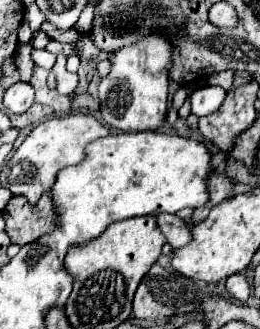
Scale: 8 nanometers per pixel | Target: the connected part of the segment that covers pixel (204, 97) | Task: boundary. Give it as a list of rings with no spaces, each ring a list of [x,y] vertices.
[[[212,85],[200,87],[192,95],[192,113],[198,117],[208,115],[216,111],[216,107],[220,107],[224,97],[226,97],[226,91],[222,87],[212,87]]]

